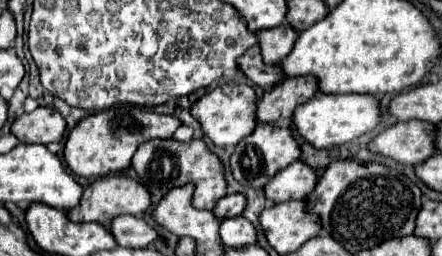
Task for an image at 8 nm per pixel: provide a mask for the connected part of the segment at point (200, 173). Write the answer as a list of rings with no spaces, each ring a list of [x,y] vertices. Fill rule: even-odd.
[[[173,138],[171,140],[149,140],[139,146],[139,150],[133,156],[131,166],[145,186],[165,184],[169,188],[175,188],[183,184],[193,184],[195,194],[193,194],[191,204],[199,210],[213,210],[215,202],[227,192],[227,180],[223,176],[221,162],[215,154],[207,150],[203,140],[191,140],[191,142],[177,142]]]

